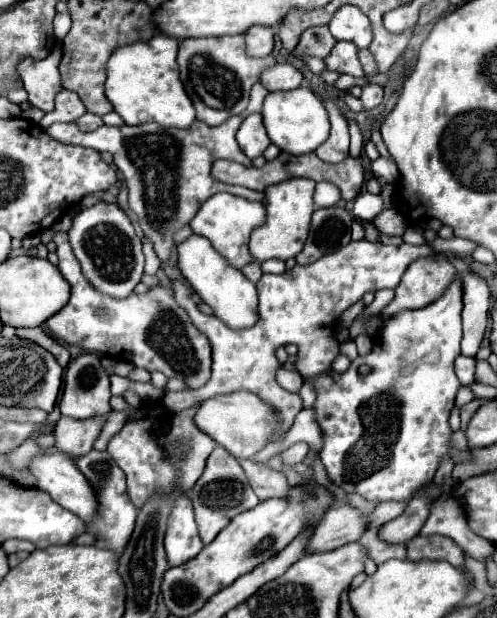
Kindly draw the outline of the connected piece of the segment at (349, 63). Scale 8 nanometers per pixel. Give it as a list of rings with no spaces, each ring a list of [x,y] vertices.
[[[341,41],[337,43],[331,53],[323,59],[329,71],[337,71],[337,73],[349,73],[353,77],[363,77],[363,69],[361,63],[357,59],[357,47],[353,43]]]

